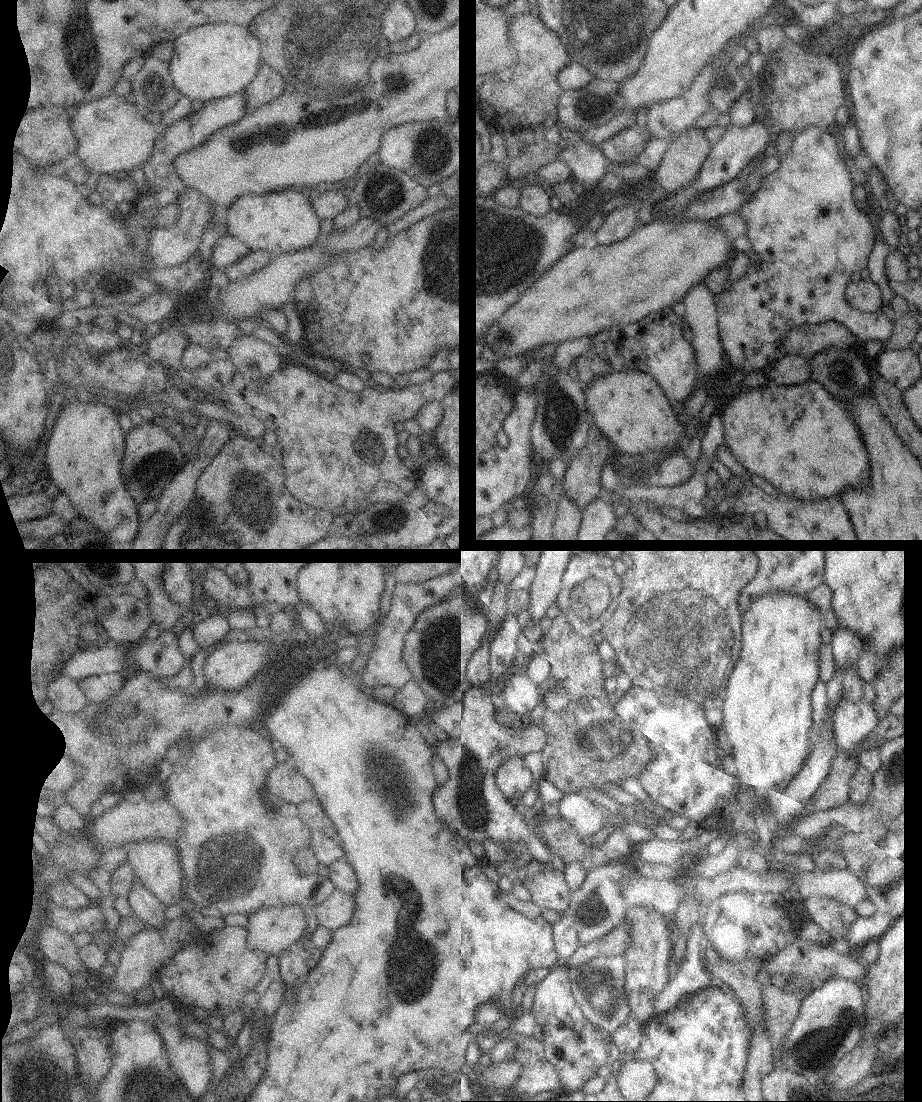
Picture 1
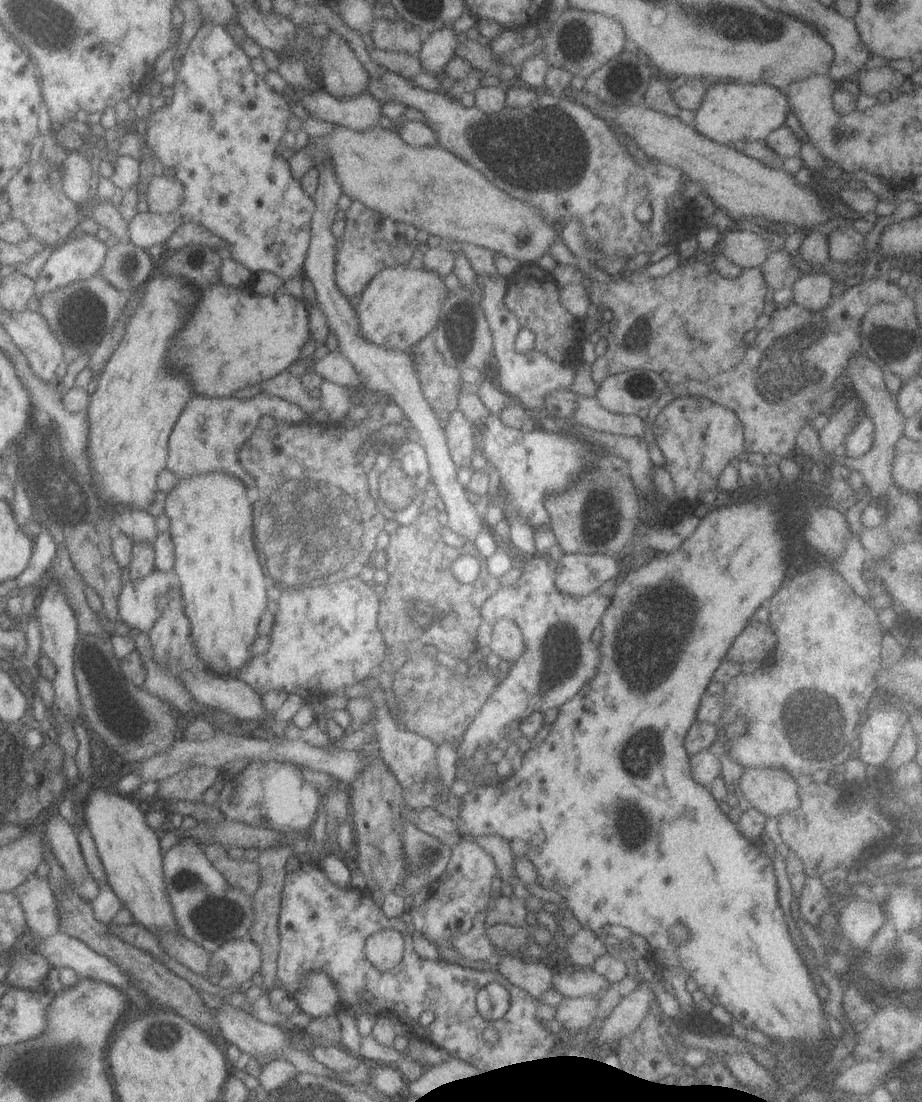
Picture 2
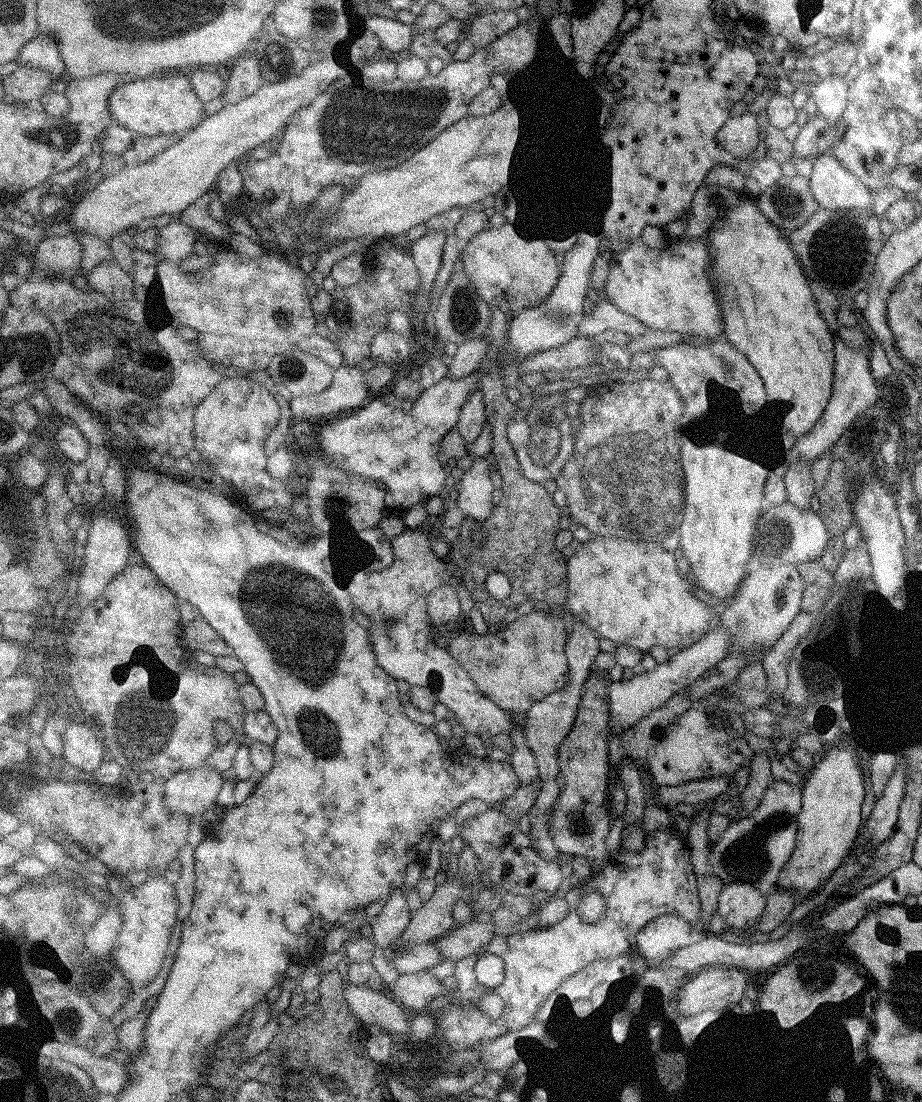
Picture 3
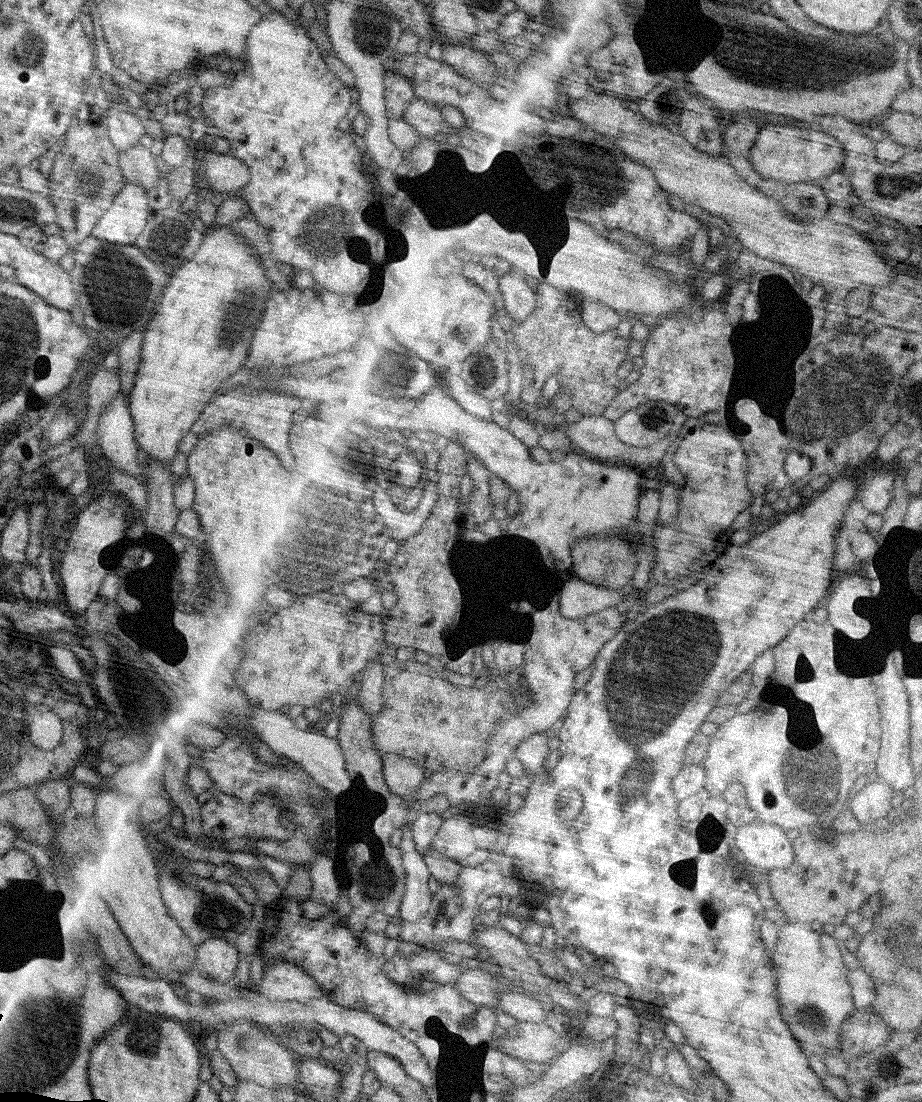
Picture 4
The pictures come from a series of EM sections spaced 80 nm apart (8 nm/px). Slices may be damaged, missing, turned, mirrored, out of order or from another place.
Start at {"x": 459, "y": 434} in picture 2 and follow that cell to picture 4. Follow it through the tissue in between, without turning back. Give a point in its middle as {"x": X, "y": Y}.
{"x": 480, "y": 511}

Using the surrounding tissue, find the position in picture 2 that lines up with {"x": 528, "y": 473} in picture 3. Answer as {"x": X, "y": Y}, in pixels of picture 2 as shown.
{"x": 410, "y": 510}

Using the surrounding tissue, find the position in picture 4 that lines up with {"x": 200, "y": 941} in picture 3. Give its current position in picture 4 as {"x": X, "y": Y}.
{"x": 756, "y": 992}

